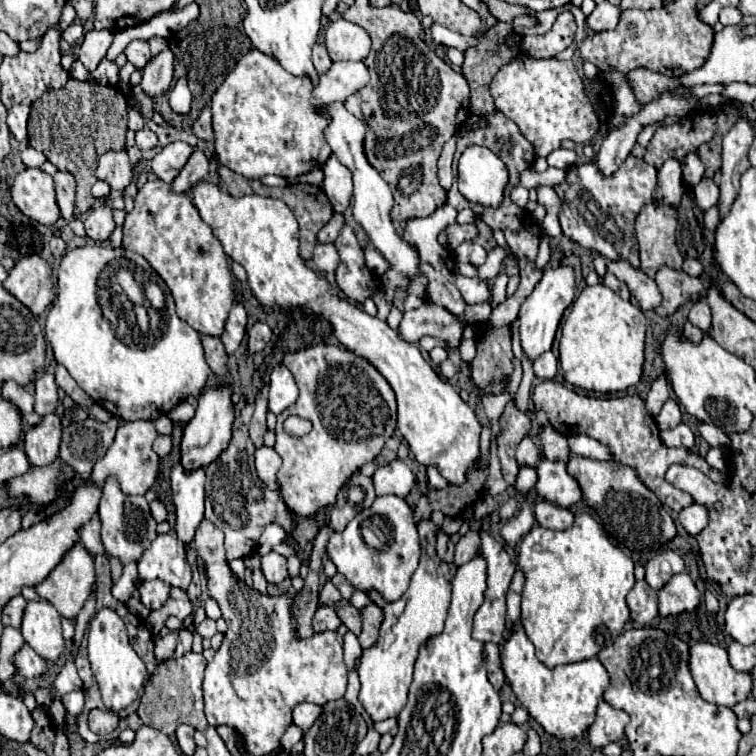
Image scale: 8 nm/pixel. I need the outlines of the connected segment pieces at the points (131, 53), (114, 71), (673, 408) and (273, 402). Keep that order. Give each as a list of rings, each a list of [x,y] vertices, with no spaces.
[[[131,41],[125,49],[125,55],[127,55],[127,61],[133,63],[137,69],[143,69],[147,65],[147,61],[151,59],[147,41]]]
[[[103,59],[99,63],[99,67],[91,73],[91,83],[95,85],[101,85],[101,87],[113,87],[119,83],[119,67],[115,61],[109,61],[109,59]]]
[[[667,401],[661,409],[661,413],[655,417],[657,421],[657,427],[659,431],[665,431],[665,429],[673,429],[681,423],[681,411],[679,411],[679,405],[675,401]]]
[[[277,365],[271,371],[271,383],[269,383],[269,411],[279,415],[289,405],[295,403],[299,395],[299,389],[293,381],[291,371],[285,365]]]

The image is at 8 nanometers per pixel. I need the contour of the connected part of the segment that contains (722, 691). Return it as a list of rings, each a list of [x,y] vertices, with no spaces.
[[[699,641],[699,643],[691,645],[689,671],[691,671],[691,677],[697,685],[697,689],[699,689],[699,695],[709,703],[733,707],[735,703],[743,701],[751,695],[751,675],[731,669],[731,665],[727,661],[727,651],[721,645],[713,645],[707,641]]]

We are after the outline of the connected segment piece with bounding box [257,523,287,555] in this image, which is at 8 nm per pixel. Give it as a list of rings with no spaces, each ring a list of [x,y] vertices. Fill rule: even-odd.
[[[269,523],[269,525],[263,529],[263,535],[261,535],[261,539],[259,539],[259,549],[257,549],[257,551],[259,551],[261,555],[265,555],[267,551],[271,551],[273,545],[283,543],[285,537],[287,537],[287,533],[285,533],[285,529],[283,529],[279,523]]]

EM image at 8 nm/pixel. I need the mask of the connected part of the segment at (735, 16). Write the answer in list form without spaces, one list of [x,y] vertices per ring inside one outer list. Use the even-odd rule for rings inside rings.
[[[727,7],[727,9],[723,9],[723,11],[719,13],[719,23],[721,23],[723,27],[727,27],[727,25],[737,25],[741,19],[743,19],[743,15],[741,15],[739,9],[735,9],[735,7]]]

